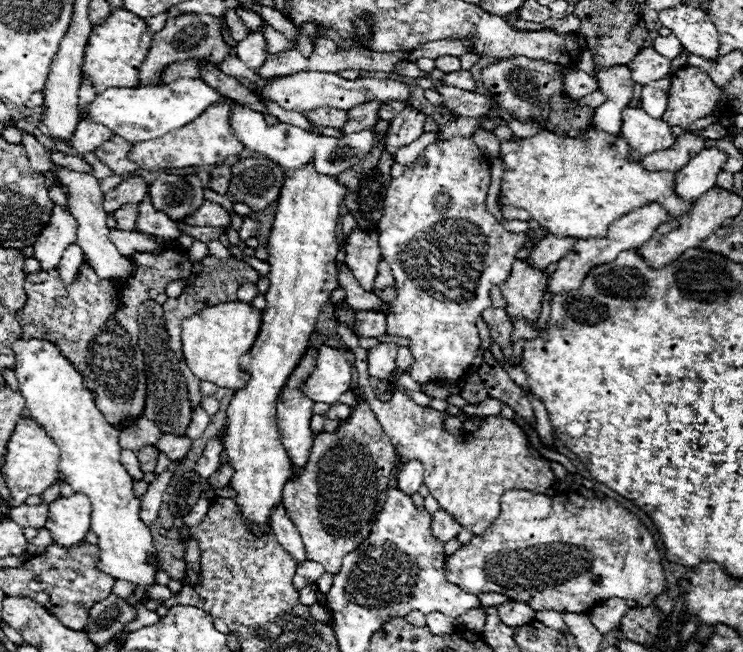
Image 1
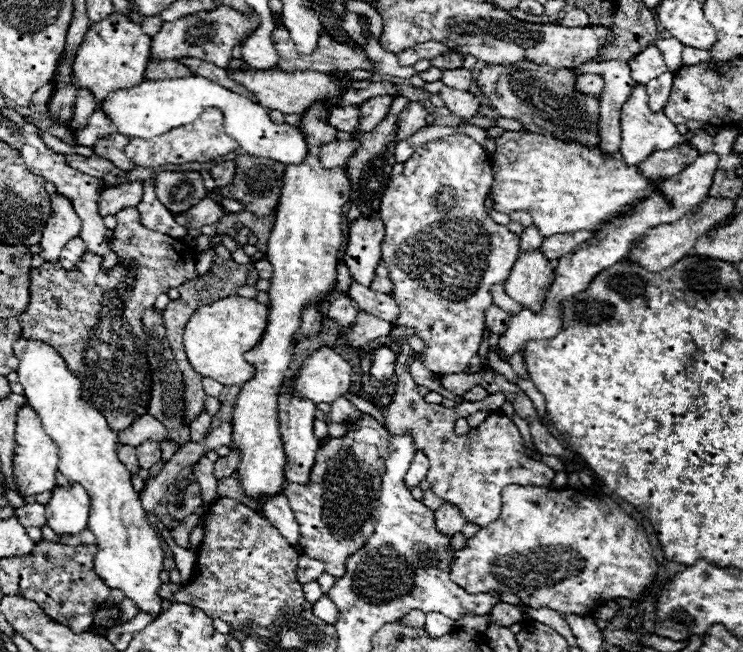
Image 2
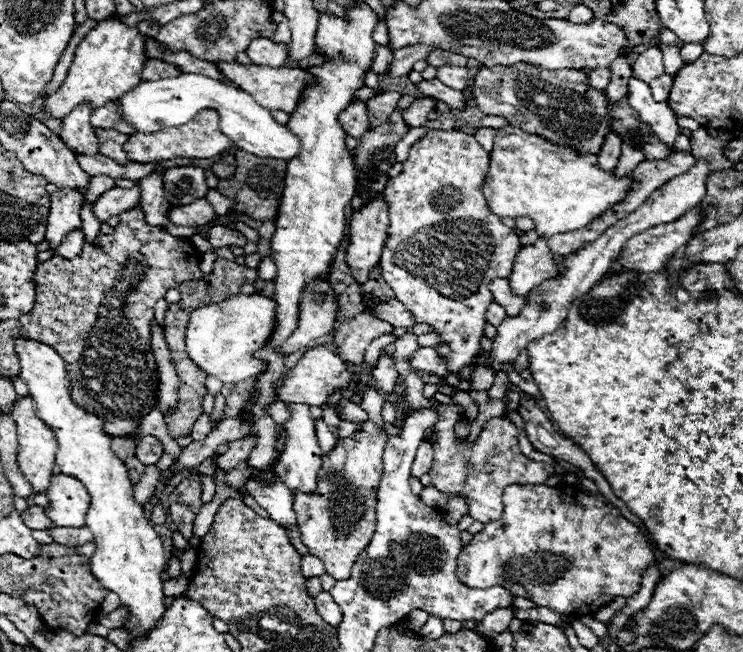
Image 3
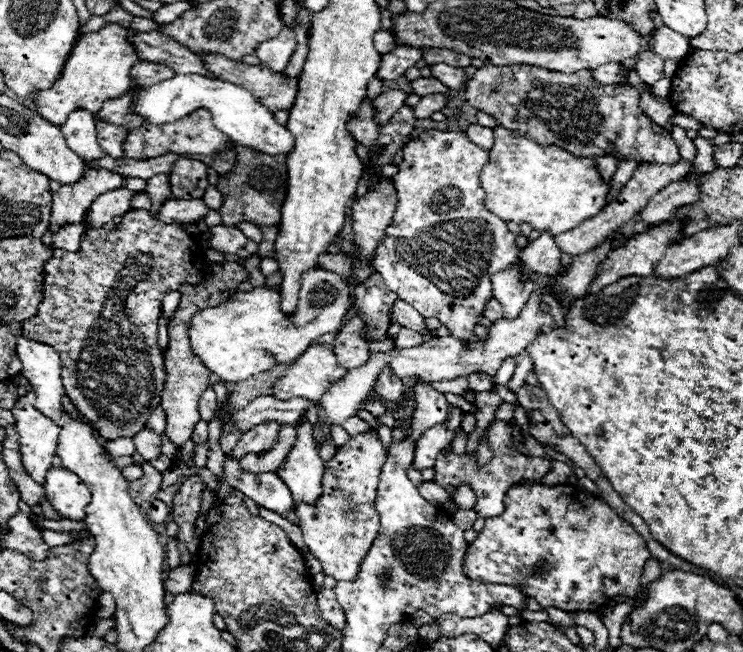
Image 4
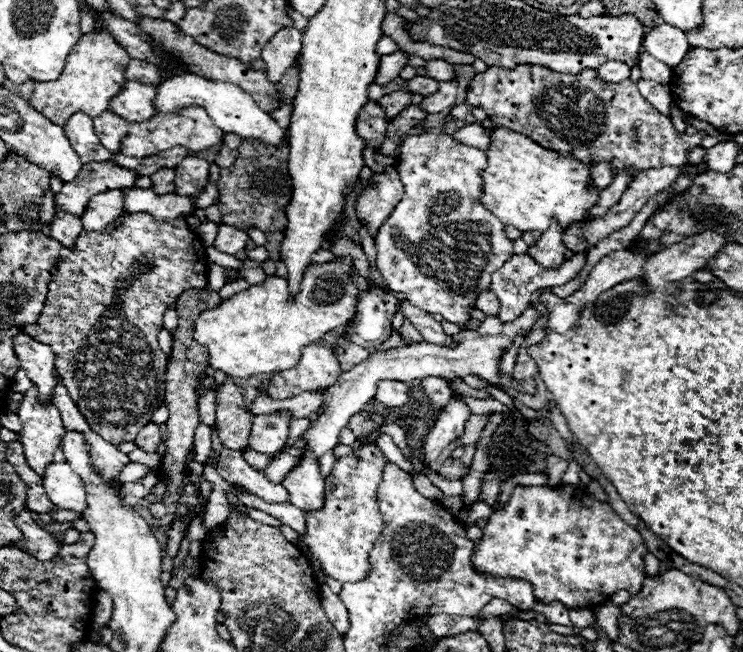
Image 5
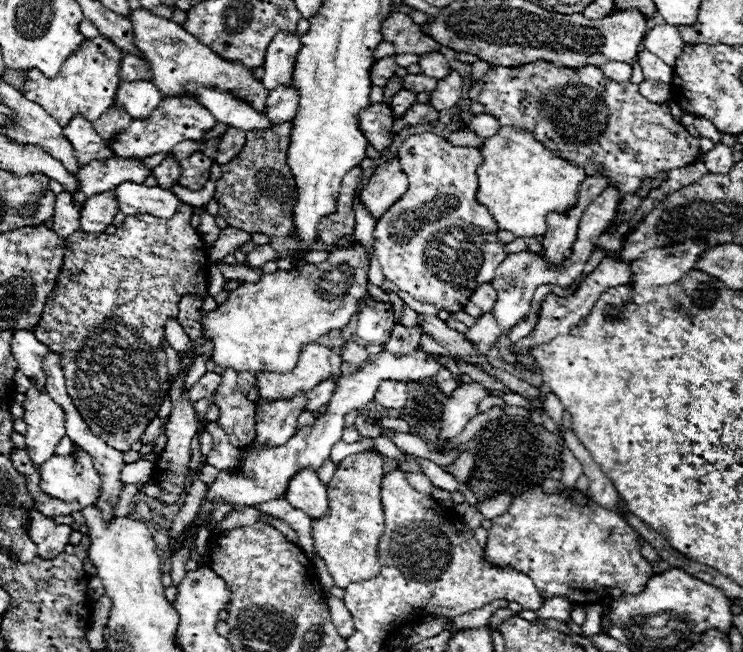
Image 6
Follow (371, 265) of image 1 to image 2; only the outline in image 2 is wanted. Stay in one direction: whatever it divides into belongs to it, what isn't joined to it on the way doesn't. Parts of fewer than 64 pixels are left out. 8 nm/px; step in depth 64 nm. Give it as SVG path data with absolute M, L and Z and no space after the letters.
M360 218L350 224L344 262L350 268L350 276L362 286L372 284L374 270L382 262L380 258L382 238L384 238L384 226L380 220L366 222L364 218Z

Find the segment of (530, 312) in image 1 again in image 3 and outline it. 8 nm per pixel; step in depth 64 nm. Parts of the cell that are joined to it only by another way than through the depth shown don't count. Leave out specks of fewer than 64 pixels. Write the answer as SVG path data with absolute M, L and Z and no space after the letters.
M538 238L536 244L520 250L508 282L516 296L528 300L534 288L538 288L544 280L556 278L556 274L558 274L558 266L554 262L554 254L548 250L546 238Z

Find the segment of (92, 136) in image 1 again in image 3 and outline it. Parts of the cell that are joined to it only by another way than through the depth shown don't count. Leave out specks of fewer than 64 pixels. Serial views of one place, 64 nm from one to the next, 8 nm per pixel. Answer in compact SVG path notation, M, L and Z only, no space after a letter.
M108 102L102 108L96 108L90 116L90 122L92 122L94 132L102 128L102 130L118 130L122 134L132 134L132 128L120 120L120 114L116 112L114 102Z

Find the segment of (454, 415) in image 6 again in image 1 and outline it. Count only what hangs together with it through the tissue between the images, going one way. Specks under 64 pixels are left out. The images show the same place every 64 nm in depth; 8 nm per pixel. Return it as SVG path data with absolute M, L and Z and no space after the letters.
M408 462L408 466L404 466L398 474L398 486L400 486L400 490L404 490L404 494L412 496L414 492L420 490L422 478L424 478L422 464L420 462Z

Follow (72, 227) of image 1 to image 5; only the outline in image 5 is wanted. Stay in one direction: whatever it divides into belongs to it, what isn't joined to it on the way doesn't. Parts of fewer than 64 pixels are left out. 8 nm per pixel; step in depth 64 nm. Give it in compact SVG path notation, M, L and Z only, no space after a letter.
M90 162L82 166L80 174L72 182L62 186L62 190L54 196L54 204L56 208L80 218L92 196L108 190L130 188L136 178L136 172L112 166L110 162Z

